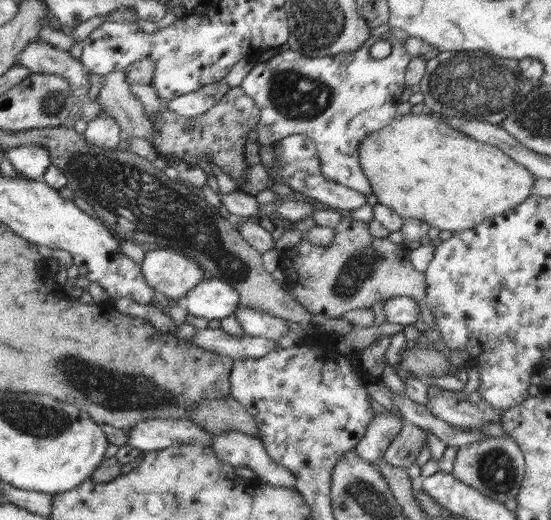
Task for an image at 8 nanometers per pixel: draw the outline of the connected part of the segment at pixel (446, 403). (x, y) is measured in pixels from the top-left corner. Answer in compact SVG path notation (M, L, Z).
M430 387L426 405L429 414L459 428L479 428L487 422L501 422L500 414L490 408L476 392Z

